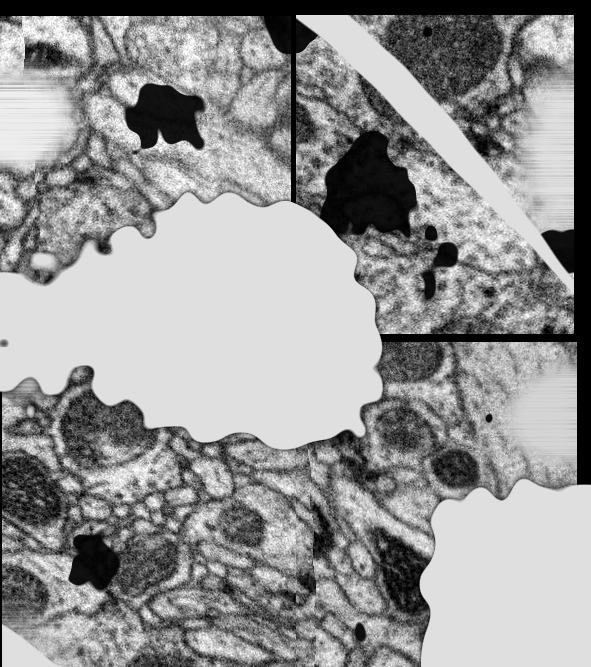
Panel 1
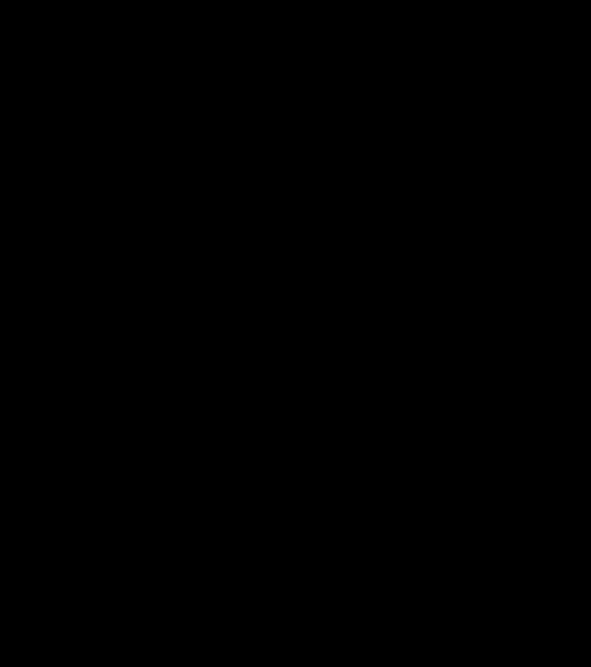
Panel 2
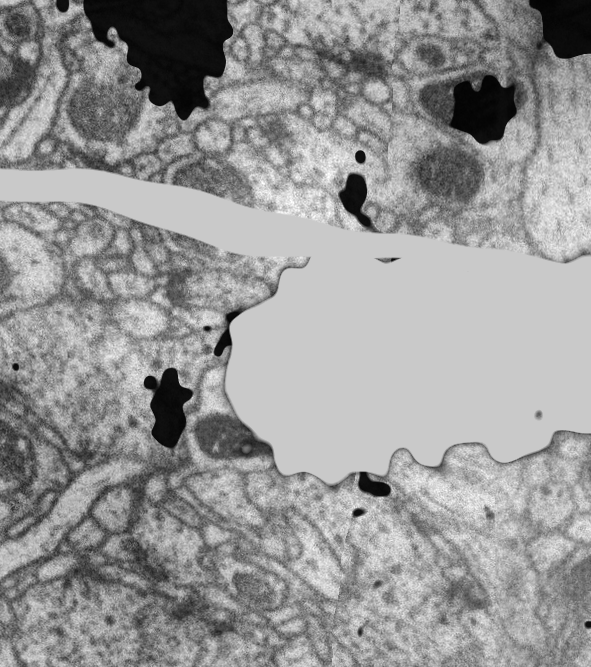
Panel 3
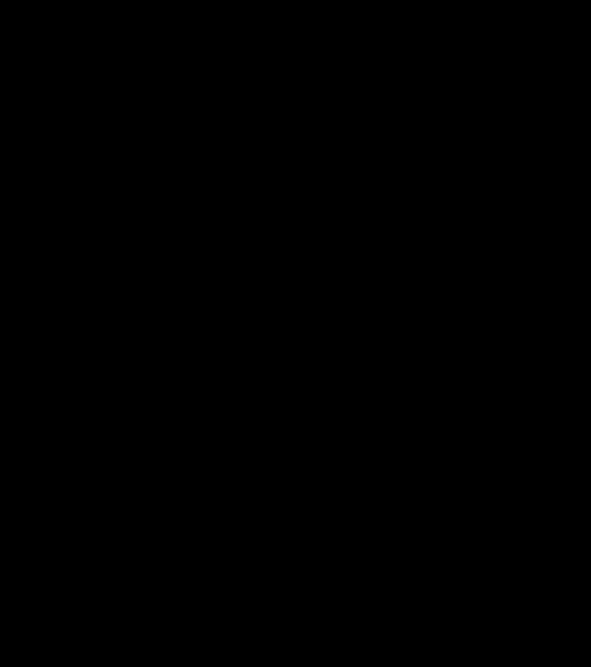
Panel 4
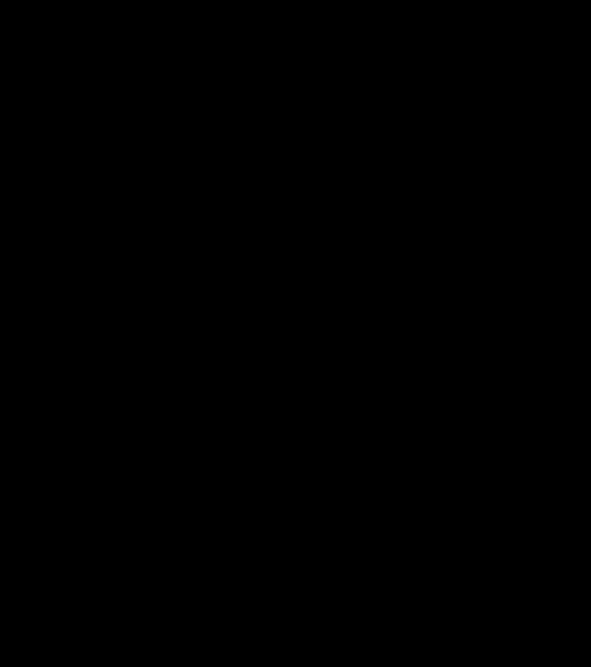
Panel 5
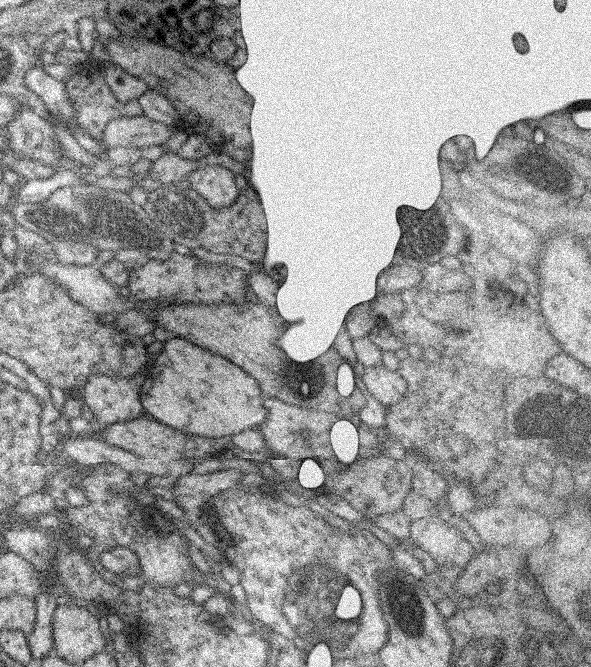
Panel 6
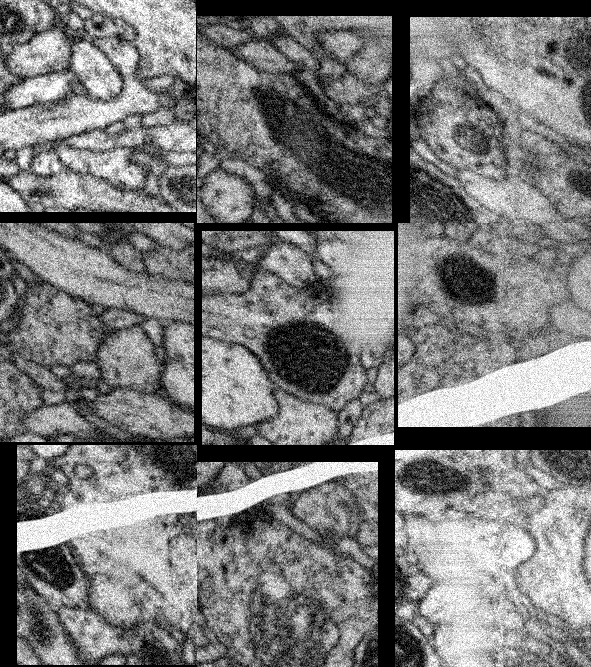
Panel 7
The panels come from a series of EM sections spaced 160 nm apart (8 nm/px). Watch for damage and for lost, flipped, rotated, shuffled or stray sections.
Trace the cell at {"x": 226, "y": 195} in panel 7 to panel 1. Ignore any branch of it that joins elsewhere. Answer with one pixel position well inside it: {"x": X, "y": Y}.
{"x": 216, "y": 480}

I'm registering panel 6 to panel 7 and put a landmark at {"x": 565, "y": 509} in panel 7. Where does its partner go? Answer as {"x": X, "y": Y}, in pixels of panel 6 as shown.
{"x": 576, "y": 494}

